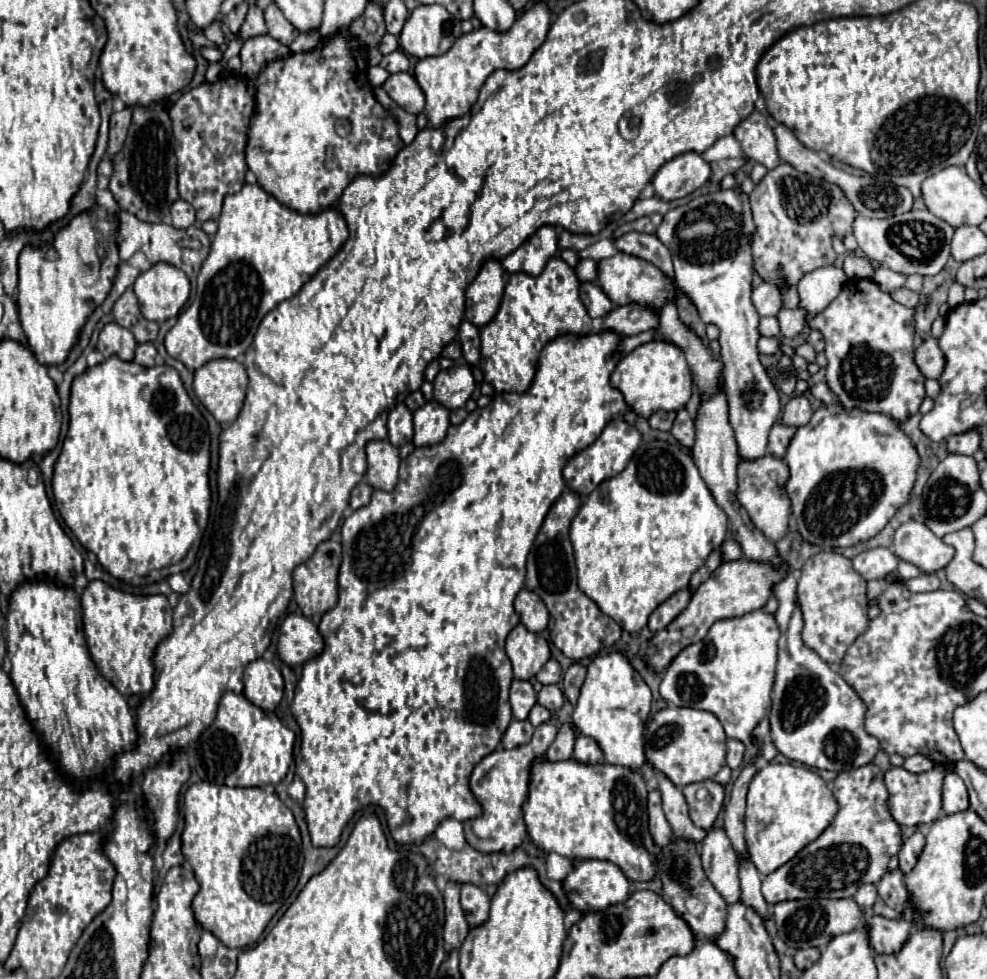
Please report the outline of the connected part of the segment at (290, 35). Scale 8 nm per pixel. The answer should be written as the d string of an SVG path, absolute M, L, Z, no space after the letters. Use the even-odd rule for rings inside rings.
M274 2L264 10L264 18L266 18L268 34L272 38L276 38L278 42L290 44L298 36L298 30L284 18L284 14L280 12L280 8Z

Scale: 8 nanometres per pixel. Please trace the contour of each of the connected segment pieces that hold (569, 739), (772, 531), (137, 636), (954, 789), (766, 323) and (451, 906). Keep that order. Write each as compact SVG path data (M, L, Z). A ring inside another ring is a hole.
M562 724L558 730L556 740L552 742L552 746L546 752L546 758L552 760L560 760L560 758L570 758L574 752L574 740L576 740L576 732L570 724Z
M766 454L756 460L740 460L738 462L738 490L736 500L748 512L754 526L772 542L780 540L790 524L790 498L786 494L788 466L784 460Z
M92 580L80 600L88 650L100 674L122 694L148 694L154 686L154 648L172 632L172 606L168 598L164 594L128 594Z
M948 772L944 776L942 786L942 806L946 814L956 814L968 808L968 792L962 778L956 772Z
M772 316L772 318L760 318L758 332L762 336L778 336L778 320L776 320L776 316Z
M448 880L444 890L444 902L446 902L446 924L444 924L444 940L446 940L446 952L452 950L452 946L460 948L460 942L464 942L470 926L466 922L466 916L460 906L460 884Z

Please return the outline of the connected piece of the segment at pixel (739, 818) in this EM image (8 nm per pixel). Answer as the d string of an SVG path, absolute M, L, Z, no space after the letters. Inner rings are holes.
M750 764L742 770L738 780L734 782L732 796L728 806L724 808L724 830L736 850L738 860L748 860L748 850L744 842L744 810L746 810L746 792L752 776L756 774L756 764Z

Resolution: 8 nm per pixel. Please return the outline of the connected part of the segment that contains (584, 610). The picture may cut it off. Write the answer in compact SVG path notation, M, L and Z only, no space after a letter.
M564 490L562 496L552 504L528 554L528 574L526 574L526 588L540 594L540 598L548 606L550 640L556 644L558 650L562 650L564 656L572 660L584 660L600 652L612 650L612 646L620 640L622 634L622 628L576 586L576 566L574 566L572 542L568 538L568 528L578 508L580 508L580 496L572 490Z

